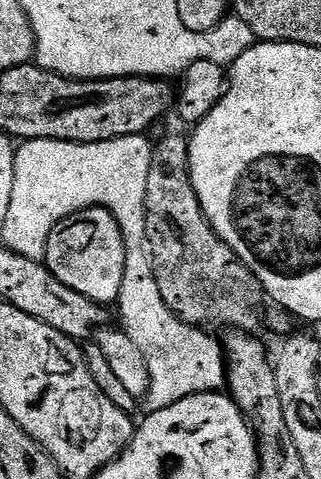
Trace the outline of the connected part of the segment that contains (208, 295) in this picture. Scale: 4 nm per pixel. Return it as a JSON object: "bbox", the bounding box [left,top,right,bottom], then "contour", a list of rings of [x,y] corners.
{"bbox":[145,135,263,333],"contour":[[[183,135],[169,136],[154,147],[151,171],[147,176],[147,198],[145,199],[145,221],[147,222],[146,247],[149,260],[155,273],[155,282],[163,302],[183,322],[200,326],[205,330],[236,330],[238,332],[256,333],[263,324],[261,300],[263,293],[257,279],[245,269],[243,262],[225,242],[215,234],[199,206],[198,196],[191,186],[189,176],[189,143]]]}

